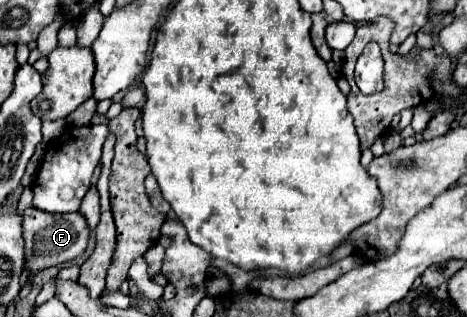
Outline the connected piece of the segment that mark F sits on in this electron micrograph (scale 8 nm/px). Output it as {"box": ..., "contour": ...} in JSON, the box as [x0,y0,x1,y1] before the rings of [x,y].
{"box":[24,208,90,280],"contour":[[[26,208],[24,210],[24,242],[26,242],[26,250],[24,250],[26,266],[24,268],[28,270],[30,280],[34,274],[38,274],[46,268],[54,268],[54,266],[60,266],[64,262],[70,262],[70,260],[82,256],[86,250],[86,244],[88,244],[88,236],[90,236],[90,230],[80,212],[44,214],[42,210]]]}

